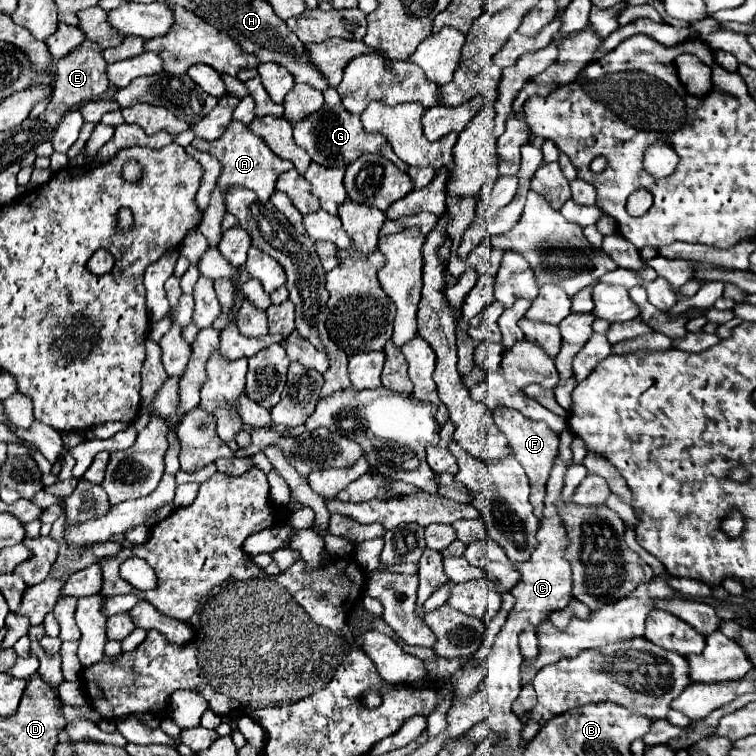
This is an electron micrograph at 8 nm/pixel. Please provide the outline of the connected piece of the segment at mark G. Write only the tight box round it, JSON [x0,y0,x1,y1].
[293,105,387,167]

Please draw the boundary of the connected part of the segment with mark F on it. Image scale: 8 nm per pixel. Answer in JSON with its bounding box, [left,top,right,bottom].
[493,409,559,519]

